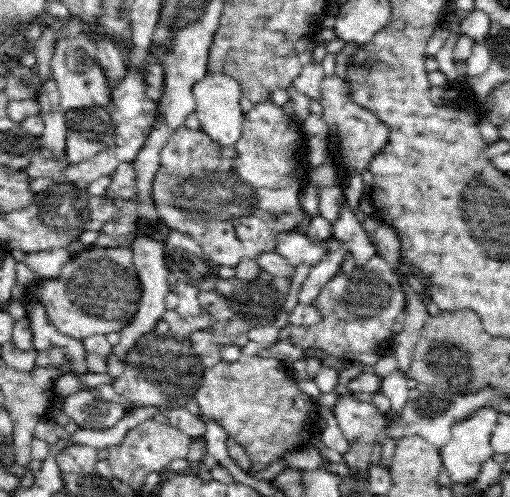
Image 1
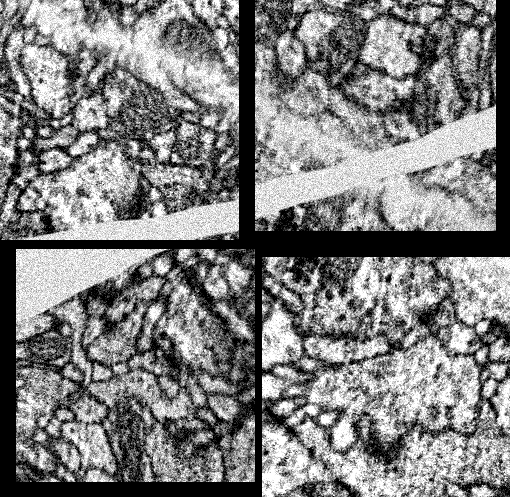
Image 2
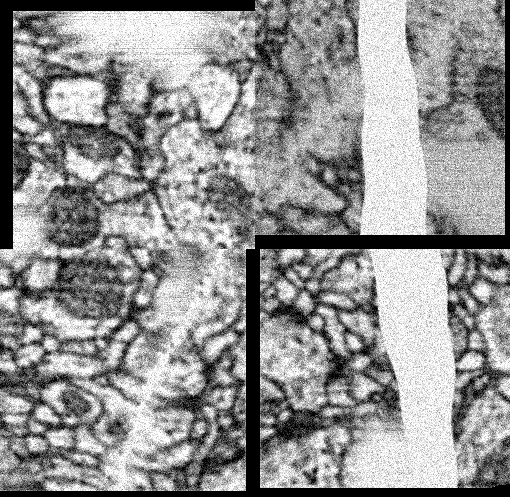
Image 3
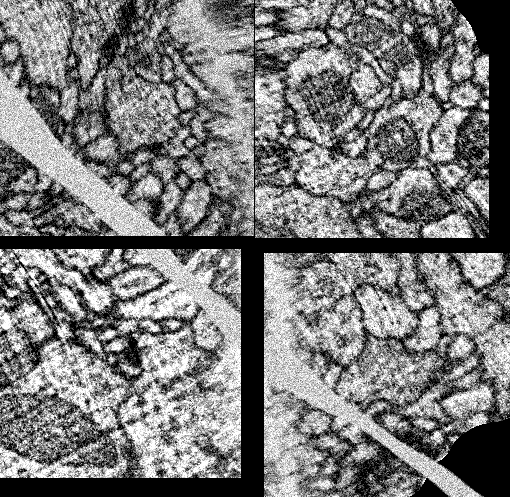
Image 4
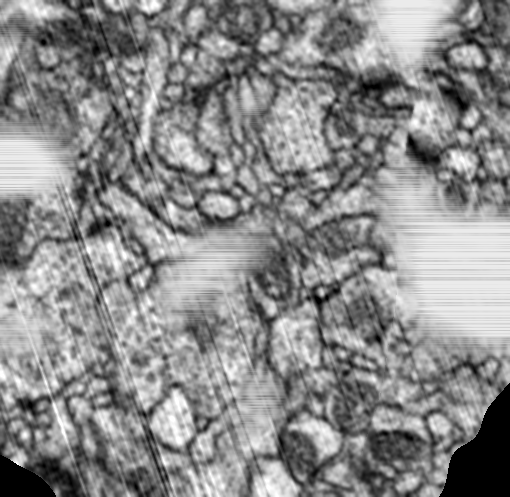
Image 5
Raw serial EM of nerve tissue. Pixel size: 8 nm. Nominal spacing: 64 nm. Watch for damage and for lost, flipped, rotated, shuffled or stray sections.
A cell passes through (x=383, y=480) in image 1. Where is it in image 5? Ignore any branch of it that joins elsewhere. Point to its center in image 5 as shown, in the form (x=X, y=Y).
(x=195, y=19)

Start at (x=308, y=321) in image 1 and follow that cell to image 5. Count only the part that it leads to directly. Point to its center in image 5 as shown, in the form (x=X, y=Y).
(x=184, y=195)

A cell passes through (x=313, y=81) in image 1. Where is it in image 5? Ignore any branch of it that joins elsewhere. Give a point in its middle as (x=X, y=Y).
(x=79, y=409)

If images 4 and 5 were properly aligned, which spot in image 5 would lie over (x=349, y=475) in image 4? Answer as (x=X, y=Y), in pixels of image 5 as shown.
(x=39, y=450)

